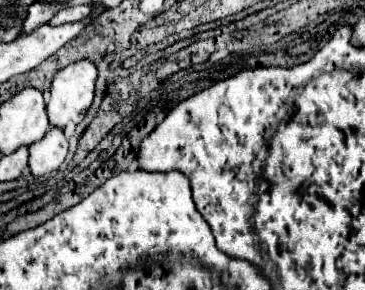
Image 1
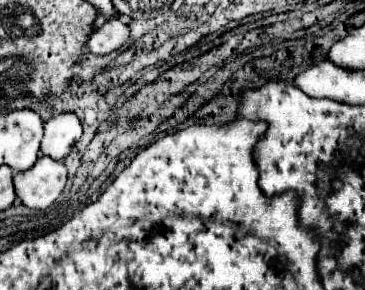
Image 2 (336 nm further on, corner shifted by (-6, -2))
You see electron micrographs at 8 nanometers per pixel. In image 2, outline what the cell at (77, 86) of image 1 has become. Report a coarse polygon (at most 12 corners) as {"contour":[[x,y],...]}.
{"contour":[[75,114],[45,122],[41,154],[63,160],[83,128]]}

